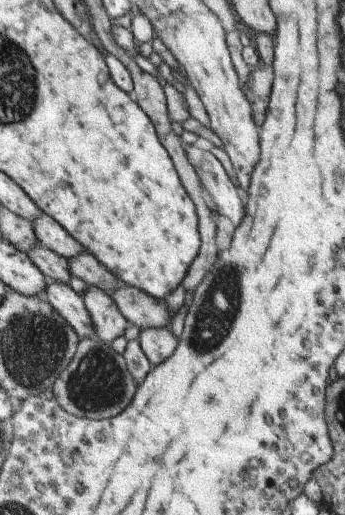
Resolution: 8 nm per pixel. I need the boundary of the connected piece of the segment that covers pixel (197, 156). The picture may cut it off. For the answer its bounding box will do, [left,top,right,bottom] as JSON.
[185,147,245,226]

